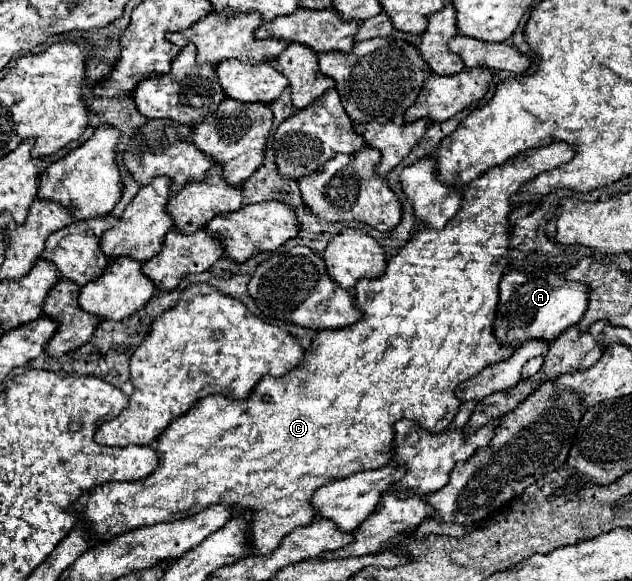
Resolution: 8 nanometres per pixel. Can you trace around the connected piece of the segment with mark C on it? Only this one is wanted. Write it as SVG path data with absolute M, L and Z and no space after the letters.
M552 142L552 144L542 146L542 148L526 150L518 156L510 158L508 162L490 168L488 172L484 172L476 180L472 180L464 188L464 200L462 200L462 206L460 206L458 214L440 232L430 228L430 226L420 226L420 230L398 250L398 254L388 260L386 272L380 278L374 278L374 280L362 278L362 280L358 280L358 284L356 284L356 304L362 310L362 320L358 320L356 324L352 324L348 328L320 330L316 334L312 346L304 352L302 364L298 364L294 370L290 370L288 374L284 374L280 378L264 376L254 386L254 392L250 392L250 396L244 398L244 400L236 400L236 398L222 396L222 394L212 394L212 396L206 396L206 398L198 400L192 406L192 410L188 410L184 416L172 420L170 426L162 432L162 436L158 438L158 448L156 448L158 460L160 460L158 468L150 476L146 476L144 480L110 482L110 484L102 484L102 486L94 488L94 492L86 492L86 496L82 496L82 500L78 500L78 504L74 508L78 508L78 512L82 514L82 522L90 524L92 538L94 540L108 540L112 536L124 534L124 532L140 528L140 526L150 526L150 524L156 524L156 522L170 522L170 520L186 518L186 516L192 516L194 512L204 510L208 504L224 502L224 504L232 504L240 510L254 510L254 522L252 522L252 548L254 548L254 554L270 554L274 548L278 548L282 538L288 536L292 530L308 526L316 520L316 510L312 506L312 496L320 486L324 486L332 480L348 478L348 476L352 476L356 472L362 472L362 470L382 468L392 460L392 456L394 456L394 422L396 420L402 420L402 418L414 420L430 432L440 432L440 430L448 428L452 424L454 416L458 414L460 404L462 404L462 400L458 400L458 396L456 396L458 384L462 384L462 380L468 380L470 376L478 374L488 364L506 360L516 350L512 344L500 342L494 334L494 320L496 320L496 308L498 308L498 282L502 278L502 272L508 266L508 252L510 252L510 240L512 240L512 230L508 228L508 218L514 210L512 196L516 196L520 192L520 188L524 184L528 184L530 180L534 180L538 174L542 174L550 168L558 168L558 166L570 162L572 158L574 158L574 146L572 144Z

